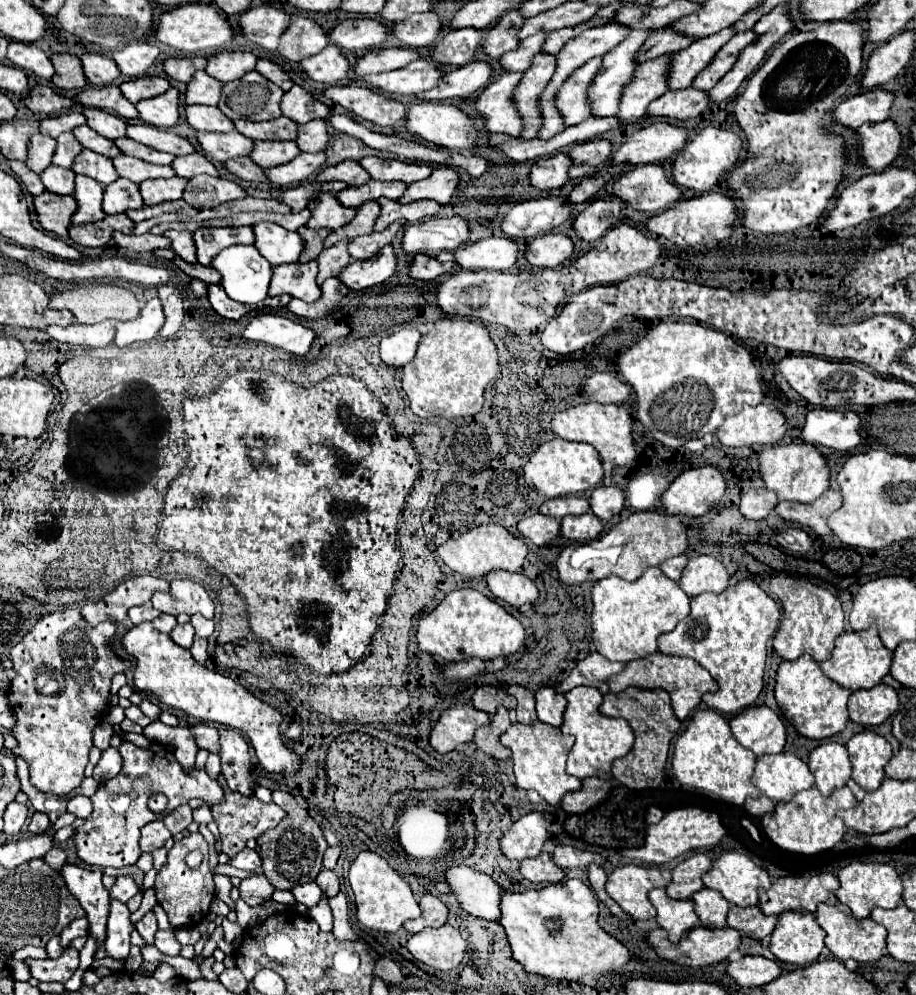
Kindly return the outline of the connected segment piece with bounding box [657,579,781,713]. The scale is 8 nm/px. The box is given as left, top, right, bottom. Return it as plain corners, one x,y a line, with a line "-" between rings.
743,579
719,595
693,597
691,613
673,631
659,635
659,651
695,659
719,685
715,693
703,695
703,703
721,713
739,713
751,707
763,689
767,641
775,635
779,619
779,605
755,581

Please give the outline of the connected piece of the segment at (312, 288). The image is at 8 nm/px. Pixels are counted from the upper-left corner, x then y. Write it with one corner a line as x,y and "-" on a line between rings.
317,261
277,265
273,269
269,291
271,295
289,293
307,303
317,301
323,295
321,287
317,285

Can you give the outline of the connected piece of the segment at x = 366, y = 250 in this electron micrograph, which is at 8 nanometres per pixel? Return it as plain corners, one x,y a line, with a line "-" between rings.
405,219
403,221
395,221
391,223
385,231
381,233
371,233
371,235
363,235
363,237
355,237
349,245
349,253
353,259
371,259
377,255
377,251
381,247
385,247
387,243
391,243
395,239
395,235
399,233
401,227
405,227

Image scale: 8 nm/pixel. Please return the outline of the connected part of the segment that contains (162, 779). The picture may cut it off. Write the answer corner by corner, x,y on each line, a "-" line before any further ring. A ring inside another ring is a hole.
123,741
119,753
123,757
121,771
113,779
99,785
97,793
91,797
93,813
85,819
85,823
77,829
75,835
77,855
81,861
89,865
99,865
99,867
133,865
141,855
139,831
143,825
163,819
169,811
187,803
193,797
199,797
209,805
215,805
223,799
221,785
215,779
211,779
205,769
195,767
191,771
185,771
181,763
175,759
175,753
161,743
151,743
151,747
141,749
129,741
-
157,793
163,793
169,799
167,809
163,813
153,813
147,807
149,797

